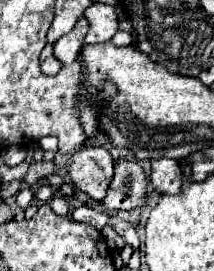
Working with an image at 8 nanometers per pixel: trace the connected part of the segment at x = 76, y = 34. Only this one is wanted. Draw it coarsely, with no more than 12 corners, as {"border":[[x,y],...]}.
{"border":[[79,17],[75,27],[53,43],[55,57],[69,65],[77,59],[89,23]]}

